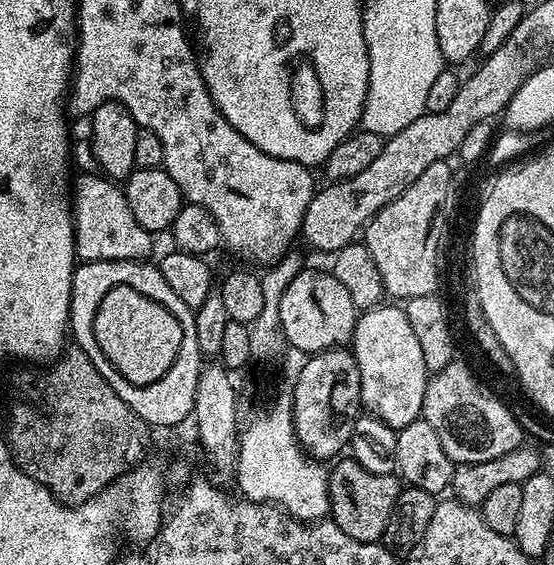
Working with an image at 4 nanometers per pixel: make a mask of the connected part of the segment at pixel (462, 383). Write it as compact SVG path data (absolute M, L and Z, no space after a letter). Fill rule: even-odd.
M452 361L435 373L426 386L426 398L422 402L422 419L430 422L442 450L451 458L453 465L470 462L490 462L510 454L521 447L522 433L517 413L511 412L494 391L488 391L476 380L476 372L460 361Z

